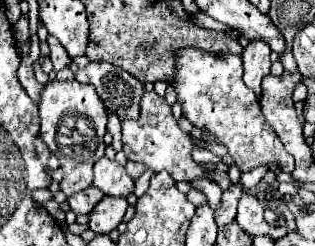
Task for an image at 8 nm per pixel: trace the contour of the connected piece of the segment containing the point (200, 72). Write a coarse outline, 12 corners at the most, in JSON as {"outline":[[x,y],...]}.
{"outline":[[180,49],[176,95],[240,171],[294,159],[242,81],[240,55]]}

